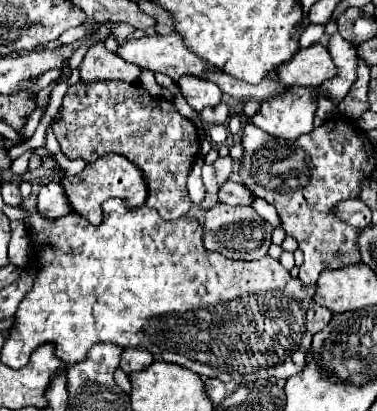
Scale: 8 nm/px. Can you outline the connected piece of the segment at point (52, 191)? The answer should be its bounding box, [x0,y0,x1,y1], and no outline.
[38,180,76,220]

